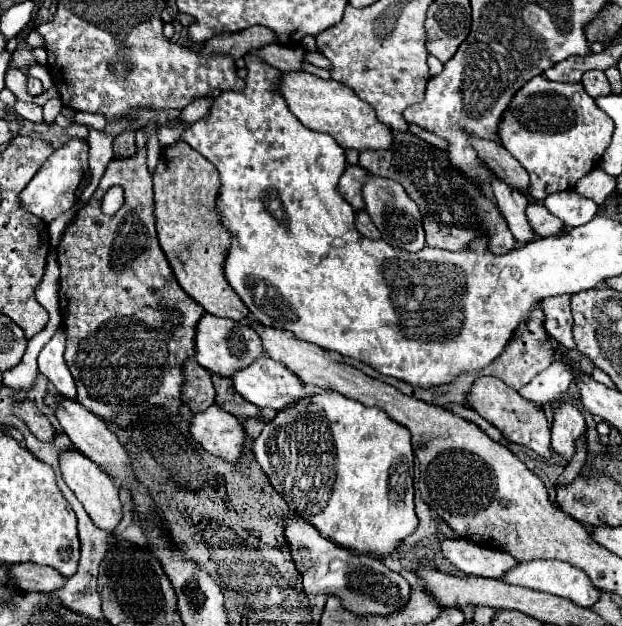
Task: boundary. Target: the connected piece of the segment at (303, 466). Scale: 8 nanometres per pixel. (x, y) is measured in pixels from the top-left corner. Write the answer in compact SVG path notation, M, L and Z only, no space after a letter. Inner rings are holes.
M325 389L313 397L299 399L281 409L275 419L267 421L259 437L251 441L251 453L289 505L289 511L301 515L301 519L313 523L321 535L343 547L387 557L417 527L413 511L415 455L411 433L377 407L365 407L337 391Z

